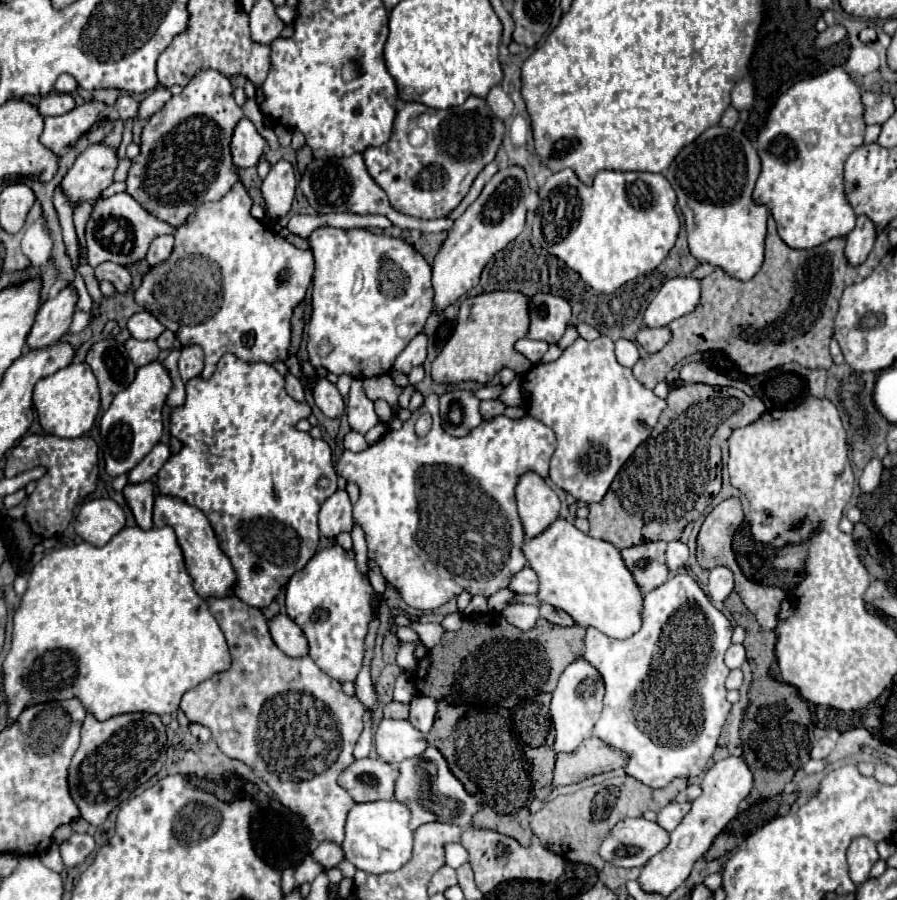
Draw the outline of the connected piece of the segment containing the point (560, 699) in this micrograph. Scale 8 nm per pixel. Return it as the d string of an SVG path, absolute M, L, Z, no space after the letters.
M583 658L567 666L567 670L559 678L559 684L551 700L551 720L555 728L555 744L553 744L555 752L573 752L583 742L583 738L591 734L591 728L599 720L599 714L603 708L603 696L605 696L603 678L599 676L597 668L587 664L587 660Z

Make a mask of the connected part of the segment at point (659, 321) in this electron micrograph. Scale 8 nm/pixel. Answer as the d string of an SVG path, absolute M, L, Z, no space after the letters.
M679 276L667 280L645 310L643 326L667 326L671 320L693 312L699 304L701 280Z

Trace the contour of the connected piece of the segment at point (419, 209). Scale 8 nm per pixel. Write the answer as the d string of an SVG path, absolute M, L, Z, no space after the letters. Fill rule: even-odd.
M471 96L471 98L467 98L467 102L463 106L455 106L455 108L447 108L447 110L427 108L425 104L419 104L419 102L407 102L397 112L397 118L393 124L393 134L391 134L389 142L385 142L377 148L367 148L367 152L363 152L363 158L365 158L367 170L371 172L371 178L387 192L389 202L397 212L401 212L405 216L421 218L421 220L445 218L465 198L465 194L469 192L477 174L497 156L497 150L503 142L503 134L505 134L505 124L491 112L491 108L487 106L487 102L483 98ZM413 128L423 128L427 132L427 140L421 146L409 144L409 134Z

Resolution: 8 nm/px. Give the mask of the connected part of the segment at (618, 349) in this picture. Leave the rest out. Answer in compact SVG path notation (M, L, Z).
M625 338L615 342L615 354L617 354L617 360L627 368L631 368L639 360L637 344L631 342L631 340L625 340Z

